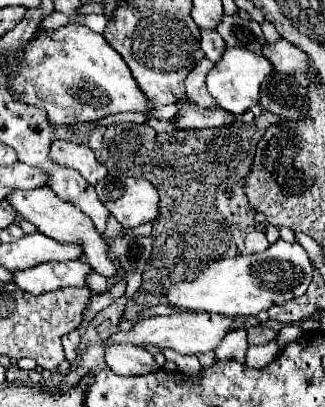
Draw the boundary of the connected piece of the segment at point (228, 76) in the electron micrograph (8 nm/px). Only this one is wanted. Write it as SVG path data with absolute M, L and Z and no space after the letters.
M226 48L220 64L214 64L210 76L206 76L208 92L218 100L218 108L224 108L232 114L244 114L254 104L260 102L260 84L274 72L272 64L264 58L264 54L256 54L250 50Z

